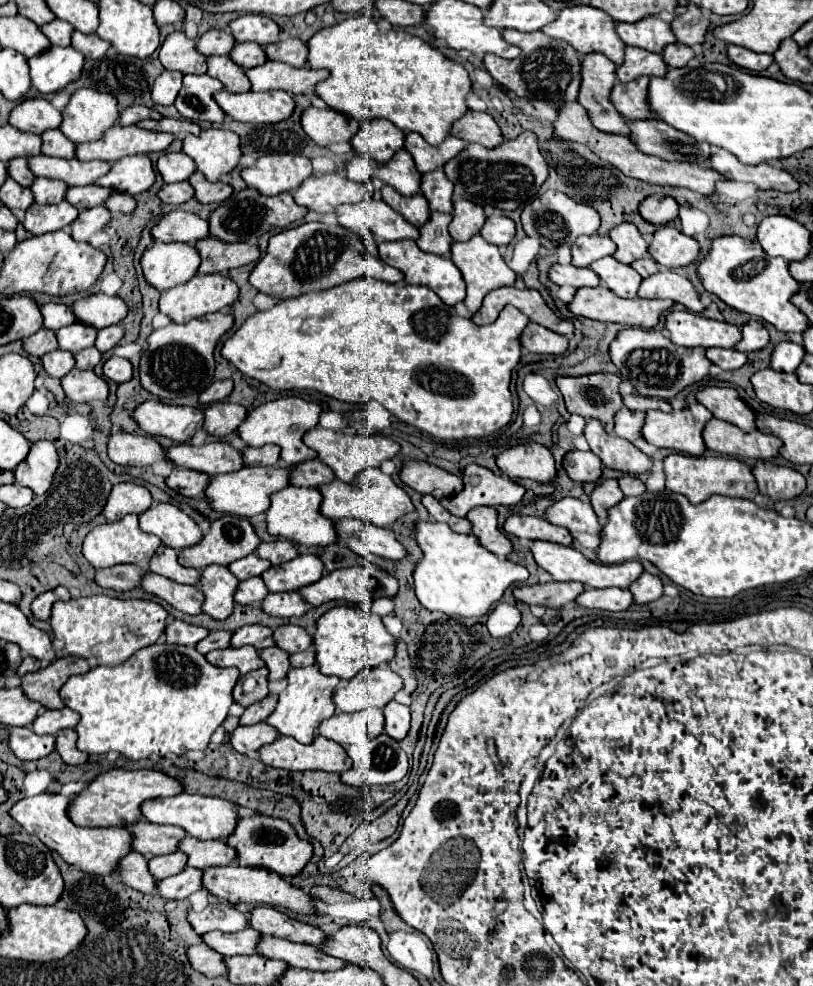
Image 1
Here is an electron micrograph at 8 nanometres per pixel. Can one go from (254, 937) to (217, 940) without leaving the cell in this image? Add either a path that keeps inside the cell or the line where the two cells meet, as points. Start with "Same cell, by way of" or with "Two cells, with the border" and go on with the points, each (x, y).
Same cell, by way of (235, 948)

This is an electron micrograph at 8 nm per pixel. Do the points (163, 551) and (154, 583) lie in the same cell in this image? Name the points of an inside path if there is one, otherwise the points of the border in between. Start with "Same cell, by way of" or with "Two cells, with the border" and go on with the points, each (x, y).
Two cells, with the border (148, 570), (161, 574), (180, 584), (197, 586)

